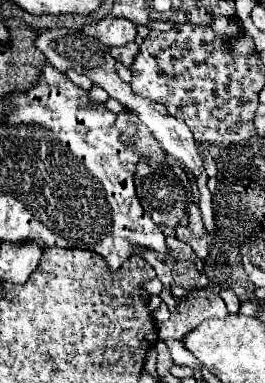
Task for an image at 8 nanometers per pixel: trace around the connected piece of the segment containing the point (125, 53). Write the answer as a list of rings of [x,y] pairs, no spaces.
[[[129,42],[129,44],[125,44],[125,46],[117,46],[117,48],[113,48],[111,50],[111,56],[115,58],[115,60],[119,60],[123,66],[131,66],[133,64],[133,58],[137,56],[137,52],[139,52],[139,46],[135,44],[135,42]]]

